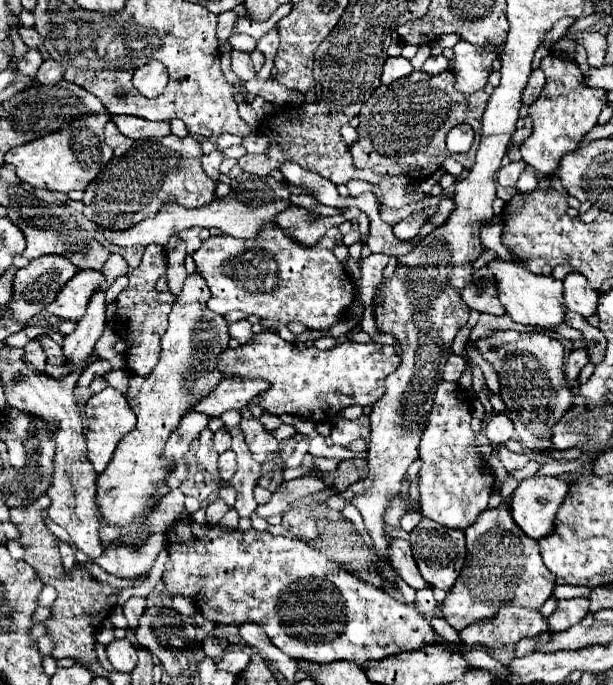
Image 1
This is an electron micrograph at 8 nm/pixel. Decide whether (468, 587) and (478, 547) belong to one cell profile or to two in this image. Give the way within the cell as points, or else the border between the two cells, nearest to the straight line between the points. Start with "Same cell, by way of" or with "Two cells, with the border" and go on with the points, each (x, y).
Same cell, by way of (475, 568)

